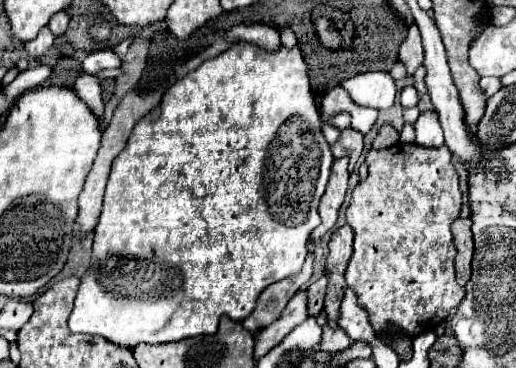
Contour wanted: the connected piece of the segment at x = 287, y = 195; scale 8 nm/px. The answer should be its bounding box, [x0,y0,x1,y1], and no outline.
[68,42,334,348]

